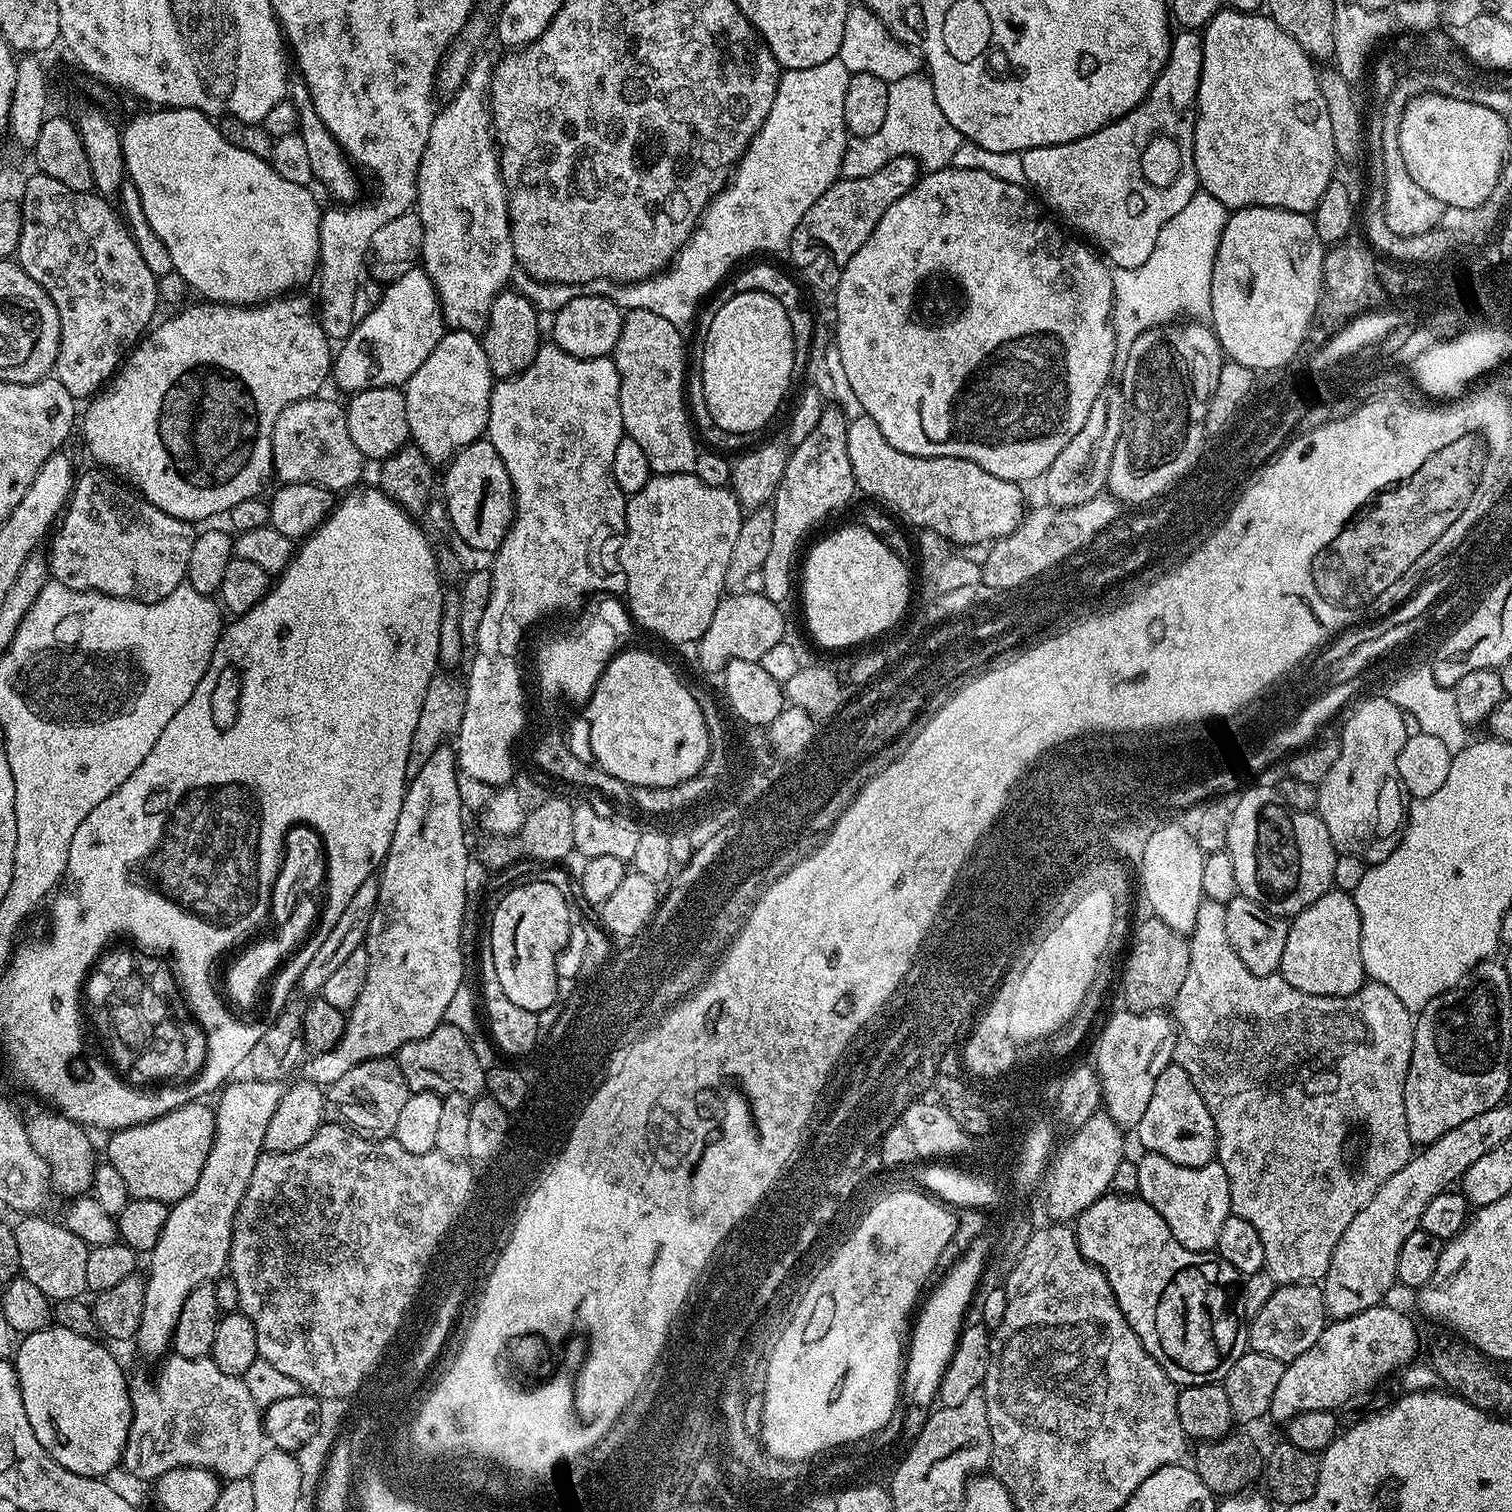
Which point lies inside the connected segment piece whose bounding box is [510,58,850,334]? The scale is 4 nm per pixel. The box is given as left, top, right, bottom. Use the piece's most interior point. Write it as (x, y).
(797, 154)

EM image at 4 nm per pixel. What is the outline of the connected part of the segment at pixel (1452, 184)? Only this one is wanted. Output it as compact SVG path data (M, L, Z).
M1417 94L1404 106L1404 113L1400 119L1400 129L1398 130L1398 146L1402 146L1402 159L1406 161L1406 171L1410 174L1410 178L1414 178L1414 182L1418 182L1418 186L1422 186L1422 190L1426 190L1426 194L1434 194L1434 198L1438 198L1438 202L1442 202L1445 209L1455 210L1458 208L1477 208L1480 204L1488 204L1488 199L1498 182L1500 172L1504 169L1504 157L1509 151L1508 136L1510 136L1510 130L1502 118L1502 114L1490 110L1490 106L1478 106L1478 102L1459 100L1439 94Z

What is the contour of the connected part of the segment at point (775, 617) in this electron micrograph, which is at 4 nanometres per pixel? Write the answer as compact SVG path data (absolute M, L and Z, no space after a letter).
M740 590L725 595L718 610L714 610L714 618L706 634L698 642L702 648L702 666L719 673L732 660L760 661L766 650L778 646L785 639L784 616L780 611L781 605L766 598L763 592Z

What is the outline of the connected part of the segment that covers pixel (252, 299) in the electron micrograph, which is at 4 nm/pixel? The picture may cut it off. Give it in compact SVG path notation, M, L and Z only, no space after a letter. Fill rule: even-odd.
M165 108L144 110L141 116L136 116L128 125L123 125L120 133L122 154L124 155L124 171L127 179L138 190L139 211L144 221L158 234L162 246L170 254L173 269L188 283L193 293L201 292L203 299L208 302L227 304L229 306L255 306L270 300L275 300L289 290L300 290L308 279L315 277L320 263L320 213L322 204L316 201L313 190L307 184L289 182L272 169L271 163L262 157L256 157L250 151L240 150L230 145L219 132L213 117L207 112L200 112L196 108Z

